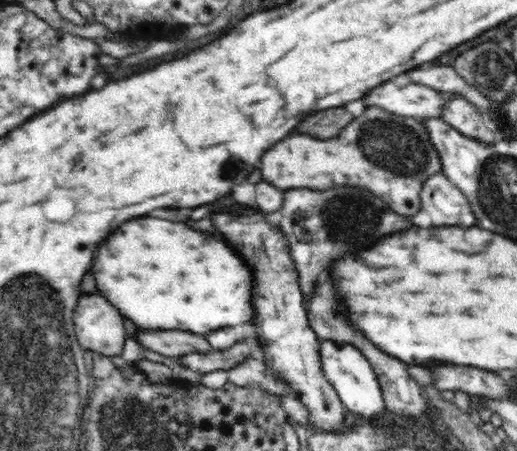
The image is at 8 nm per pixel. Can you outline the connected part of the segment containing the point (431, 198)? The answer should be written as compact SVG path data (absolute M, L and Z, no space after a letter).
M436 173L426 179L424 189L420 191L422 211L428 213L434 225L460 225L460 227L474 227L476 219L466 197L456 189L448 176Z

